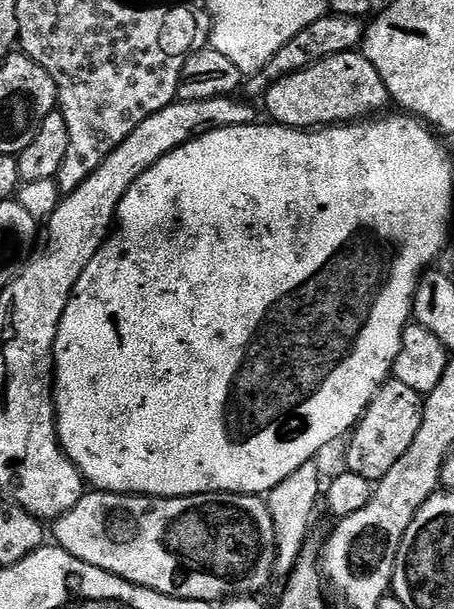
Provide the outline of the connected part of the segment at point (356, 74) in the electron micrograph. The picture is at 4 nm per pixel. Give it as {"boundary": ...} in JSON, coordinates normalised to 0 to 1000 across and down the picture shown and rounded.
{"boundary":[[[791,82],[718,94],[672,117],[604,133],[577,158],[601,204],[619,209],[694,212],[782,202],[826,190],[857,174],[855,148],[824,107]]]}

